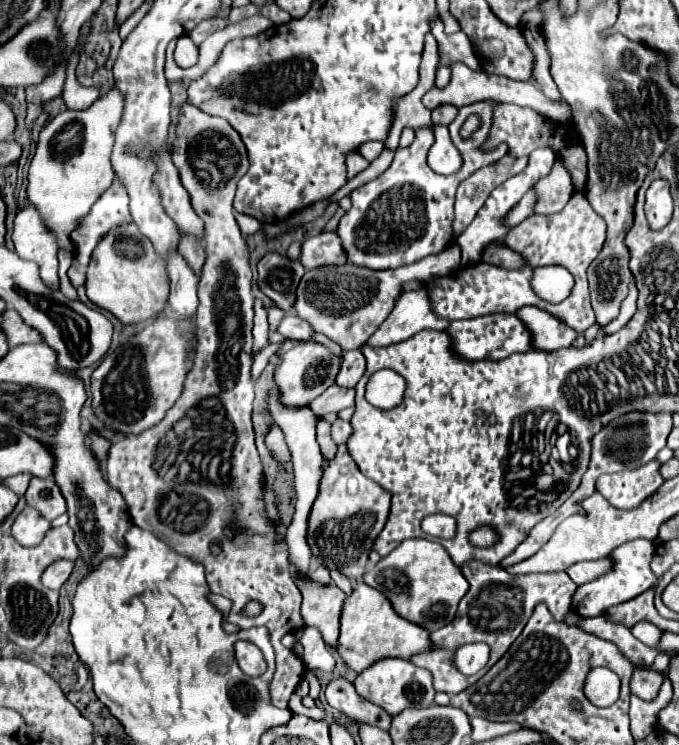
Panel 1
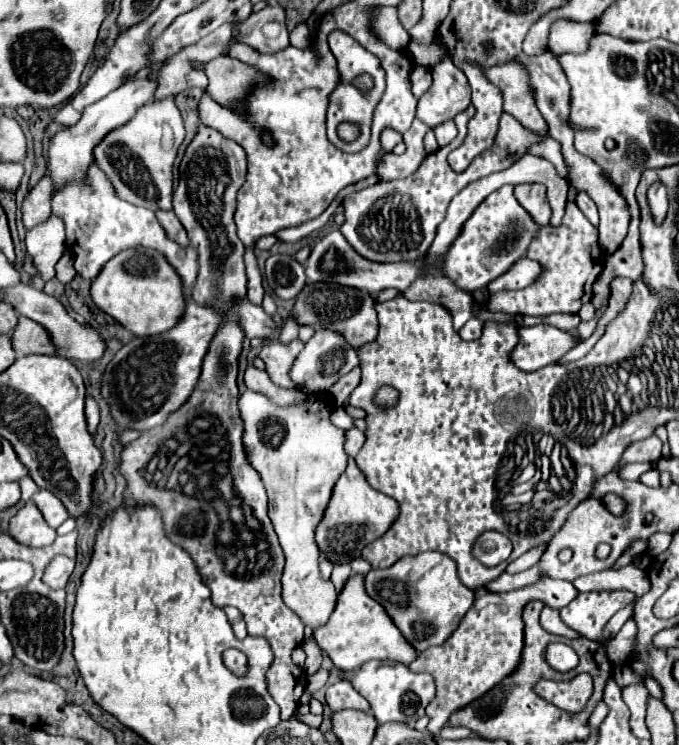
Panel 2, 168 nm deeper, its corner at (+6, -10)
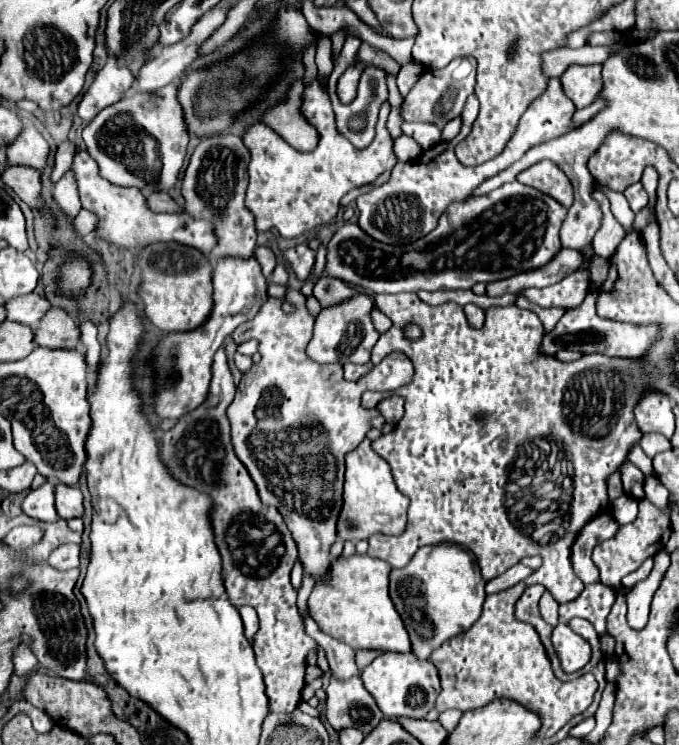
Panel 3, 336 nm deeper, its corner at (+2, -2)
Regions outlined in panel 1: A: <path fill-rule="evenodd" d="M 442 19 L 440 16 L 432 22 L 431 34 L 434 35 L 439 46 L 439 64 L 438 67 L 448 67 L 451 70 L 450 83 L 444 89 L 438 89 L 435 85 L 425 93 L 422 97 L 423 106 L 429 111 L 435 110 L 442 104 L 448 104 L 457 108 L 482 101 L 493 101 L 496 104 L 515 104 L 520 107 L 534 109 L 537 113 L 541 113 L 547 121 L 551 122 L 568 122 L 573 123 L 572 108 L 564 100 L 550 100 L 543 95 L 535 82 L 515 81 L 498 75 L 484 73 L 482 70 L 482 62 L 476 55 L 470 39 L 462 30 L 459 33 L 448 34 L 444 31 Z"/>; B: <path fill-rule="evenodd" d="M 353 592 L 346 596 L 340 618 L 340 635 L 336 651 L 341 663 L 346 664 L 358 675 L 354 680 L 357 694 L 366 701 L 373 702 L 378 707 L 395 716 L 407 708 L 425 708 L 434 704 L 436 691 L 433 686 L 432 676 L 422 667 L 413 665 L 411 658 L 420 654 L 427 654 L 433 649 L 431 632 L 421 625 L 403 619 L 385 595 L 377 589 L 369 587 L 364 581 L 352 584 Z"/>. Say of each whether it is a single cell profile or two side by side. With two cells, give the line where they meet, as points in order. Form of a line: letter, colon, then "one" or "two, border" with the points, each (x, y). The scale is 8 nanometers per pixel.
A: two, border (450, 68), (458, 61), (472, 69), (481, 70)
B: two, border (409, 660), (387, 657), (376, 660), (358, 673)

